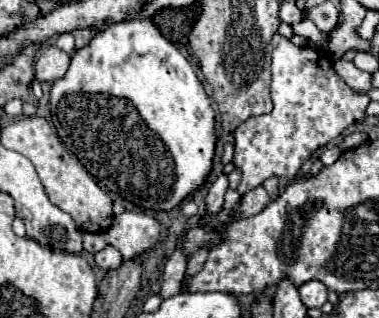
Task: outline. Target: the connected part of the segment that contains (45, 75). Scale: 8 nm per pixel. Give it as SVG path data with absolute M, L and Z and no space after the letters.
M49 44L41 50L35 62L35 78L41 82L55 82L59 80L69 68L71 56L59 50L55 44Z

